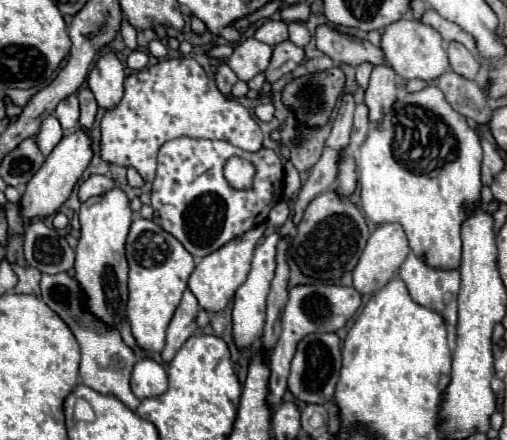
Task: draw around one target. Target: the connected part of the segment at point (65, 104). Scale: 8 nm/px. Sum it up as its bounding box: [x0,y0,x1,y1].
[54,95,80,133]

